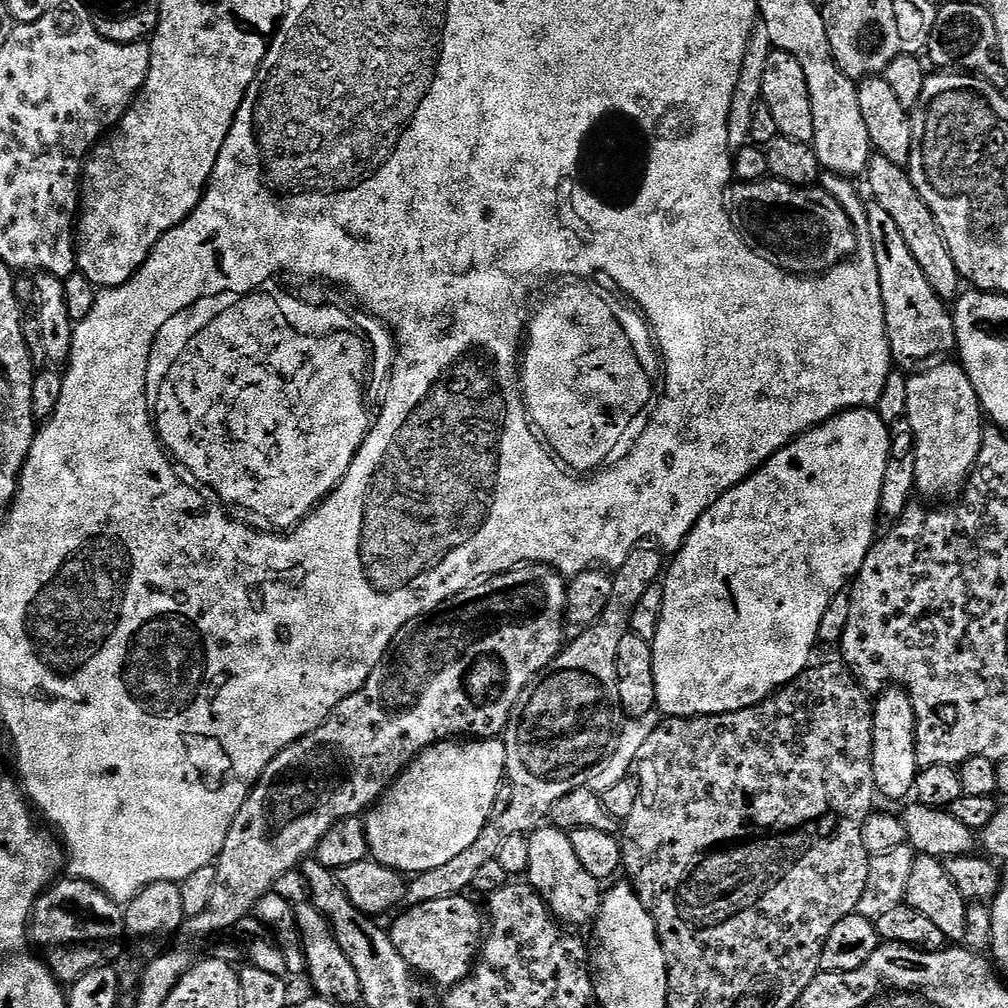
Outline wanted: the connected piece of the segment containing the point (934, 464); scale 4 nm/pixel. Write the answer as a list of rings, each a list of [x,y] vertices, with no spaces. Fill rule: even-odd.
[[[940,362],[929,363],[908,376],[904,415],[912,431],[916,492],[929,496],[932,499],[929,501],[944,502],[963,493],[984,441],[986,420],[978,394],[963,367],[956,362],[936,363]]]

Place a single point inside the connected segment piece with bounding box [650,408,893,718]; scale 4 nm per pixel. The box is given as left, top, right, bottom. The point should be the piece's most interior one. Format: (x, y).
(744, 596)

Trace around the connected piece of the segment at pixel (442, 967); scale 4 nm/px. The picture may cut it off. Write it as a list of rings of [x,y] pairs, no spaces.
[[[461,894],[450,898],[434,898],[434,902],[405,907],[390,927],[394,950],[402,954],[413,973],[420,975],[421,972],[426,979],[441,984],[441,989],[444,990],[453,988],[468,977],[486,935],[485,913],[481,905],[479,908],[468,898]]]

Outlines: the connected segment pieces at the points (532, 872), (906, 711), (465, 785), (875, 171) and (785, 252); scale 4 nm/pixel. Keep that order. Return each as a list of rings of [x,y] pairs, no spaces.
[[[541,826],[528,836],[530,866],[526,883],[544,899],[546,906],[557,920],[568,926],[591,925],[600,915],[602,884],[586,872],[571,845],[569,833],[555,826]]]
[[[889,686],[872,705],[872,765],[876,791],[888,800],[907,801],[916,786],[916,715],[905,688]]]
[[[453,738],[425,748],[363,817],[371,859],[401,874],[415,874],[434,870],[434,866],[442,866],[462,854],[494,815],[500,784],[502,788],[506,780],[505,766],[506,750],[500,738]]]
[[[873,155],[868,162],[867,176],[868,188],[872,191],[871,199],[884,207],[890,214],[890,218],[894,218],[902,239],[905,240],[906,246],[910,246],[910,254],[914,254],[918,266],[922,266],[922,274],[926,274],[926,282],[934,286],[941,300],[955,301],[961,291],[962,277],[950,258],[950,250],[946,246],[934,214],[930,214],[930,206],[926,206],[918,190],[914,190],[914,182],[908,177],[905,165],[890,162],[890,158]]]
[[[765,178],[753,184],[733,182],[724,189],[724,209],[736,233],[745,244],[765,256],[770,263],[793,276],[814,277],[843,264],[855,253],[858,237],[852,219],[842,210],[842,206],[822,186],[796,188],[781,180]]]

